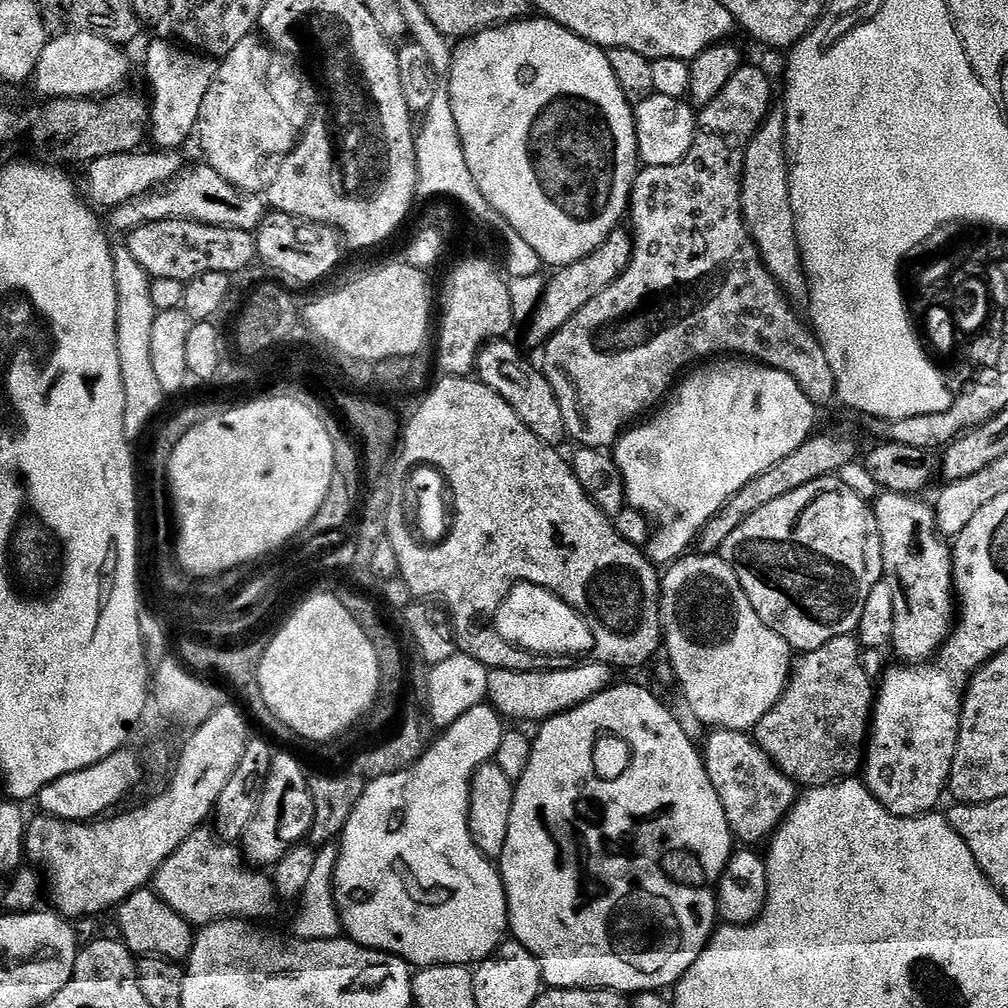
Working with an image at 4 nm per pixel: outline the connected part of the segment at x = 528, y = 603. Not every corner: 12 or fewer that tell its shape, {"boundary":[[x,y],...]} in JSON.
{"boundary":[[520,581],[493,616],[525,653],[594,650],[588,623],[552,591]]}

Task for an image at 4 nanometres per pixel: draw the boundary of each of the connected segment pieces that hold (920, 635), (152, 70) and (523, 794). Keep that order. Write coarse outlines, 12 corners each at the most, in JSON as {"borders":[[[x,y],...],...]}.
{"borders":[[[874,500],[891,647],[935,657],[954,627],[952,548],[931,503]],[[156,40],[144,56],[150,140],[193,139],[217,61]],[[636,684],[539,725],[498,861],[548,988],[671,989],[734,851]]]}

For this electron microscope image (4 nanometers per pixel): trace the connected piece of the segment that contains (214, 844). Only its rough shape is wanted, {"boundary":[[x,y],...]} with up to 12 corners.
{"boundary":[[197,828],[157,869],[193,926],[274,915],[273,877]]}

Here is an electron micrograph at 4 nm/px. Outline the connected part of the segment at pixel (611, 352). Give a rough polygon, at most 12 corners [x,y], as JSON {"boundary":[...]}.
{"boundary":[[772,84],[637,171],[632,257],[542,348],[577,445],[743,354],[837,399],[740,212]]}

